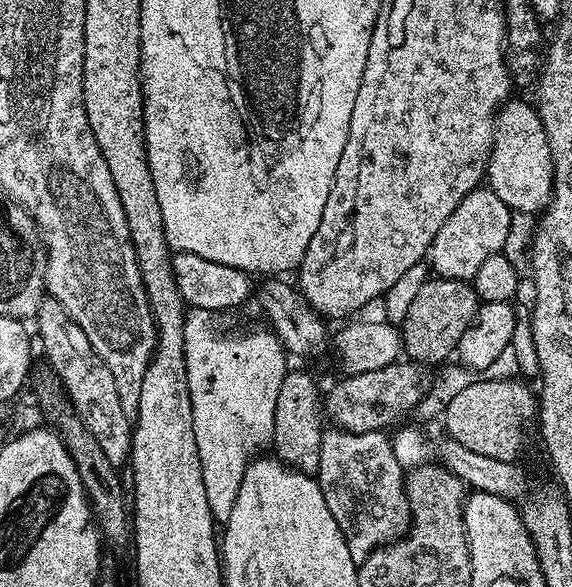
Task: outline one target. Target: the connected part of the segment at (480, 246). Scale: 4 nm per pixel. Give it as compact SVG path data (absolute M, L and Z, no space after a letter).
M489 186L474 188L461 202L449 218L445 218L445 226L437 230L437 238L433 238L429 261L436 277L444 280L474 281L477 270L481 270L481 262L493 254L506 249L507 239L511 236L510 208L493 194Z

